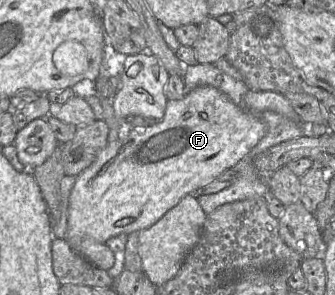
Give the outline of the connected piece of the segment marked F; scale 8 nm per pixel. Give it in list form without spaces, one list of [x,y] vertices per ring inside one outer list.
[[[199,86],[180,100],[168,100],[165,115],[156,123],[132,130],[125,139],[108,142],[95,161],[76,179],[69,197],[66,241],[71,248],[83,239],[105,243],[119,234],[139,232],[154,225],[188,194],[233,168],[266,133],[260,115],[232,102],[212,86]]]

